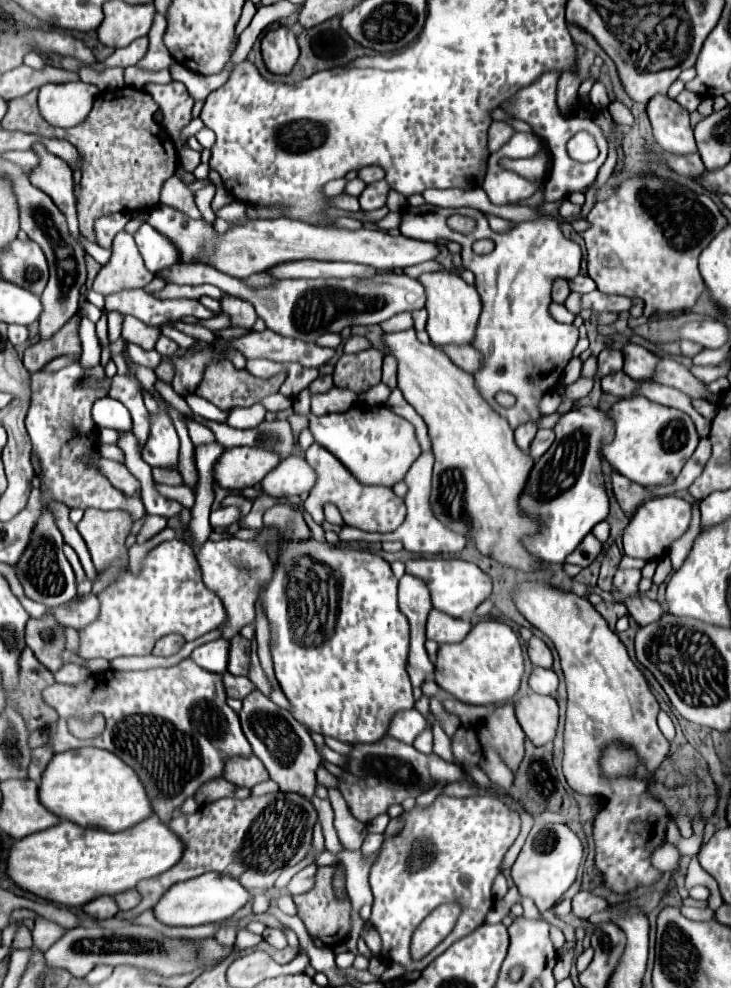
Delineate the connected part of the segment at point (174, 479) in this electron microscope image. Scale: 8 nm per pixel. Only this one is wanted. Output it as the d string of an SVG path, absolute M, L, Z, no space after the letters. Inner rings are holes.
M153 468L153 480L157 484L167 484L167 486L181 486L183 478L179 472L175 470L161 470L161 468Z

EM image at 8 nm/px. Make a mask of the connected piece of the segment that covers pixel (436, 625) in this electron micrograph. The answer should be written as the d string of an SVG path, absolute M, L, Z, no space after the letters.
M431 610L427 618L427 638L437 644L461 642L471 630L469 620L459 620L453 616L445 616L441 610Z

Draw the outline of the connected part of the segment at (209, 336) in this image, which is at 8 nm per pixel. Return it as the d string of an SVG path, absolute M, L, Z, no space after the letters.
M168 321L167 324L171 324L174 328L206 343L212 343L215 340L214 333L202 325L189 324L182 321Z

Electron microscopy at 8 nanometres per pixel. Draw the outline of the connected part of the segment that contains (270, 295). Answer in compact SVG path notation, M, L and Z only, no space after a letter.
M177 264L169 266L169 270L159 270L155 276L163 278L167 284L179 284L179 286L213 284L231 296L245 298L247 302L251 302L257 316L265 320L269 330L309 342L313 342L317 336L325 332L341 332L347 326L373 326L399 312L411 312L415 308L425 306L425 292L421 282L405 274L393 274L393 272L381 272L377 274L377 278L279 280L277 286L273 286L273 290L249 290L249 286L245 286L245 280L227 276L205 264Z

